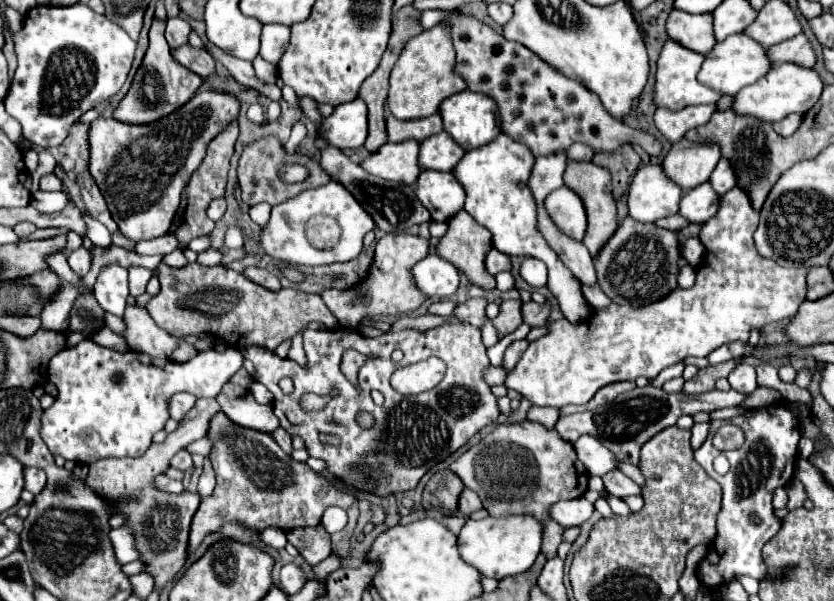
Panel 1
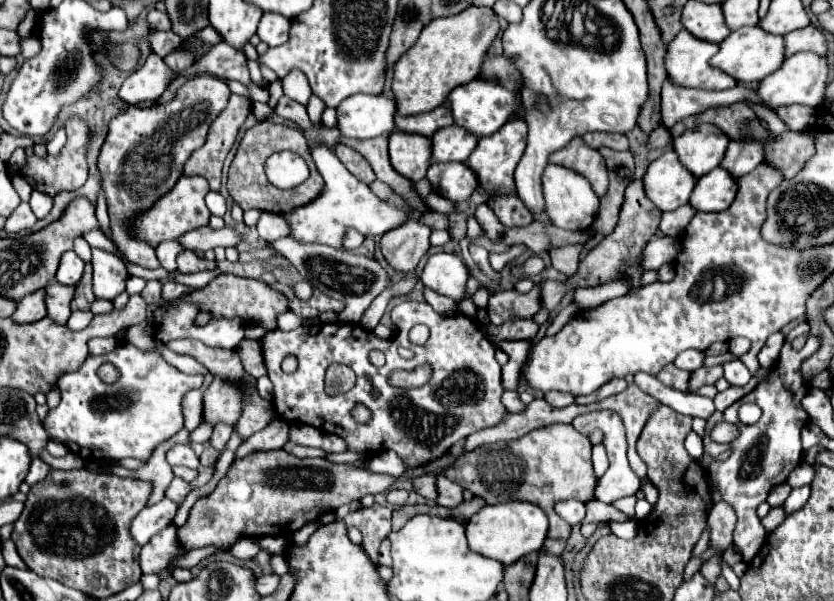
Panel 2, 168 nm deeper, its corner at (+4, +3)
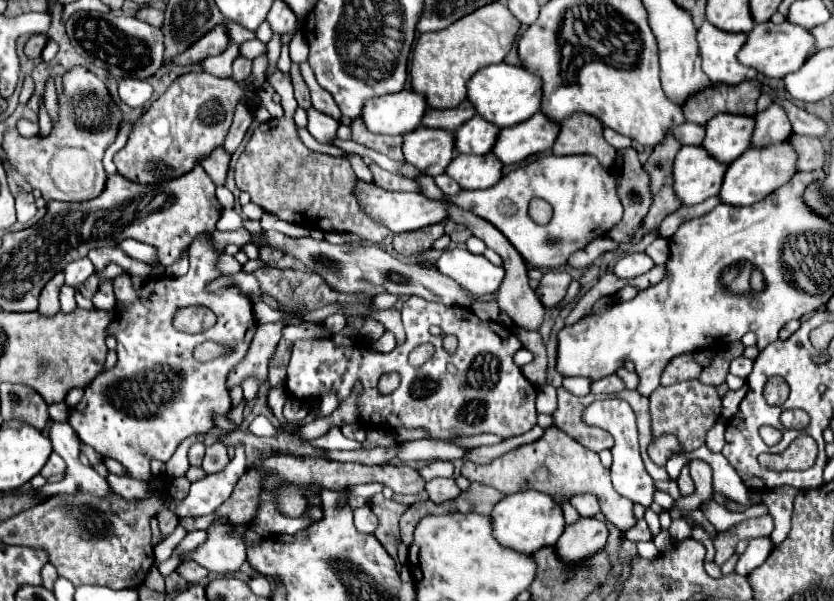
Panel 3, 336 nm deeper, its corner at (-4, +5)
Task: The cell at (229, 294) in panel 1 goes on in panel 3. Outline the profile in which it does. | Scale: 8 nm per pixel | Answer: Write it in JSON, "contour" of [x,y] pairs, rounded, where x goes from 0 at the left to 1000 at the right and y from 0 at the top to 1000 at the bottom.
{"contour":[[[312,92],[305,98],[305,118],[295,135],[264,131],[249,121],[223,121],[213,128],[165,198],[151,245],[137,258],[141,288],[163,304],[197,304],[230,285],[240,265],[269,238],[293,148],[309,148],[317,138],[319,111],[321,95]]]}

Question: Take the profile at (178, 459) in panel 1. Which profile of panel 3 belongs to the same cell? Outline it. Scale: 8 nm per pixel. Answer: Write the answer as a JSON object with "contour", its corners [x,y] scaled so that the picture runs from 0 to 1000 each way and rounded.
{"contour":[[[233,737],[233,740],[225,747],[225,767],[228,767],[228,774],[240,777],[242,760],[245,760],[245,737]]]}

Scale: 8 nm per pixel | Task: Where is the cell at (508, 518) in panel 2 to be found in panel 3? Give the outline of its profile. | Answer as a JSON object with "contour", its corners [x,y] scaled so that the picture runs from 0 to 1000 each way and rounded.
{"contour":[[[626,817],[604,827],[592,844],[588,860],[592,867],[592,894],[600,900],[600,907],[626,920],[640,920],[650,910],[664,907],[676,884],[676,857],[671,840],[659,824],[647,817]]]}

